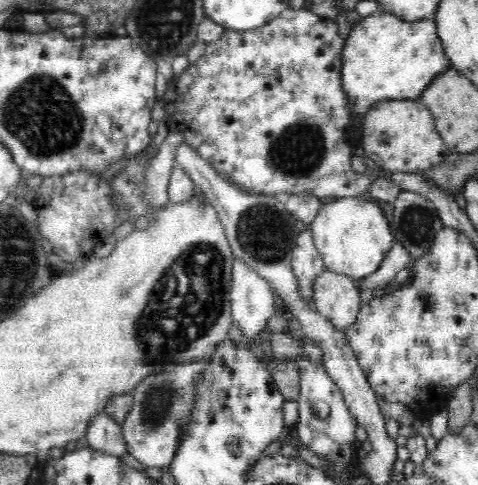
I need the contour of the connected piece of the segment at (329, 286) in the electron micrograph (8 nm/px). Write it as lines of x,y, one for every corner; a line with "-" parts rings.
325,270
315,278
315,309
338,329
354,325
363,302
357,280

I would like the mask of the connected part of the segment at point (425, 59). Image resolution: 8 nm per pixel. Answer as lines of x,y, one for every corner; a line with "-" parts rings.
381,9
374,14
368,14
367,17
365,16
361,20
356,21
356,24
348,34
348,38
345,40
342,59
342,83
344,91
346,91
350,101
351,116
358,116
358,118
364,118
365,112
369,110
369,107
372,107
373,103
380,102
381,99
418,99
419,95
424,92
424,89
426,89
440,73
444,73
448,68
451,68
451,62
444,52
443,43
440,40
434,16
428,15
425,16
424,19
412,20
412,22
409,22
409,20
403,20
400,15
391,14
391,11
384,11

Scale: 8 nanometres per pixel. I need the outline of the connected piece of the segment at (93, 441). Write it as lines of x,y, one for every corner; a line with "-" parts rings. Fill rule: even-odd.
104,411
88,425
84,436
88,446
98,450
100,453
122,457
127,452
127,444
123,437
121,425

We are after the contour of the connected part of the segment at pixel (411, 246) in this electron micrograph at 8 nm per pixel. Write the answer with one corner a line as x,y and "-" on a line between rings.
411,190
400,191
394,200
391,232
395,243
404,246
412,261
426,254
426,247
432,243
438,231
445,225
431,200

